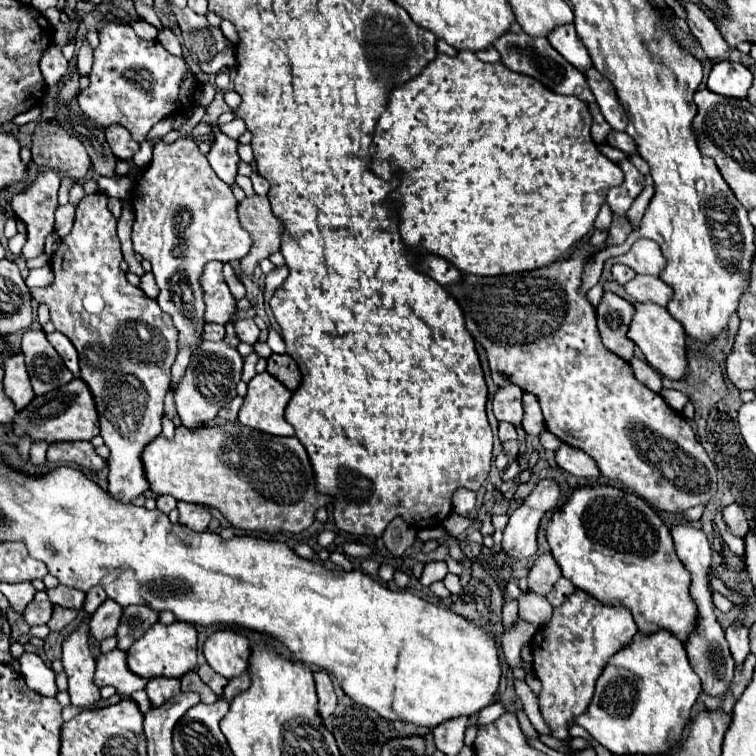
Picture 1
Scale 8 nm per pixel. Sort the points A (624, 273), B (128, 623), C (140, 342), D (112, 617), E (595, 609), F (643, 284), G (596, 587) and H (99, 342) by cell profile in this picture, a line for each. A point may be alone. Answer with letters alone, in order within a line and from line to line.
A
B
C H
D
E
F
G

